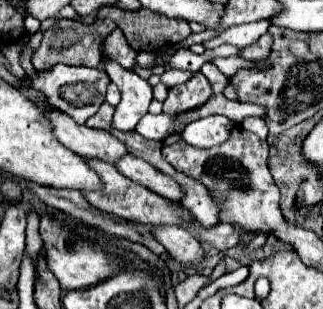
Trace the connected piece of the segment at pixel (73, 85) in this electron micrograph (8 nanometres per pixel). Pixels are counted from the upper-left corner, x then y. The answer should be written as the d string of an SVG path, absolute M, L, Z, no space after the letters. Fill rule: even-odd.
M52 66L48 70L38 70L26 78L30 80L32 88L42 92L54 108L68 112L78 124L84 124L100 108L106 96L106 84L110 82L104 70L92 70L84 66Z

